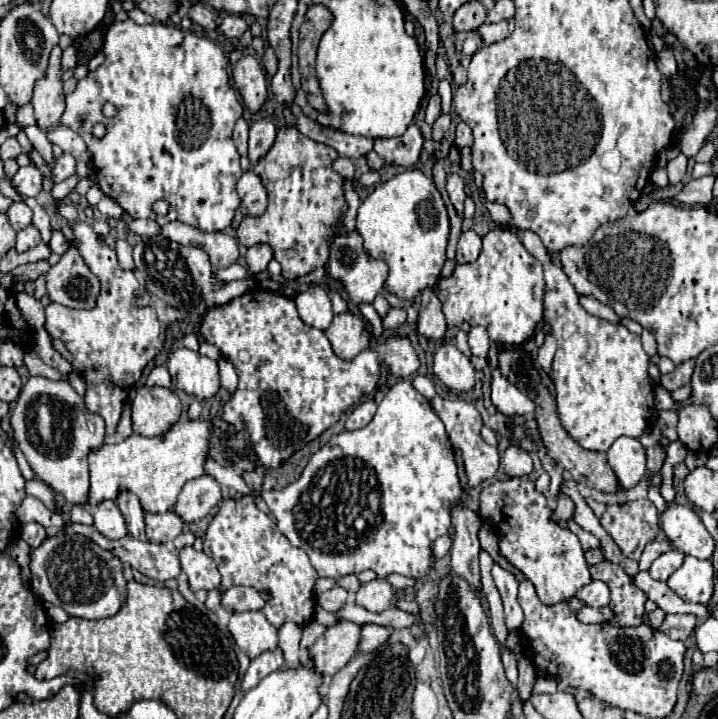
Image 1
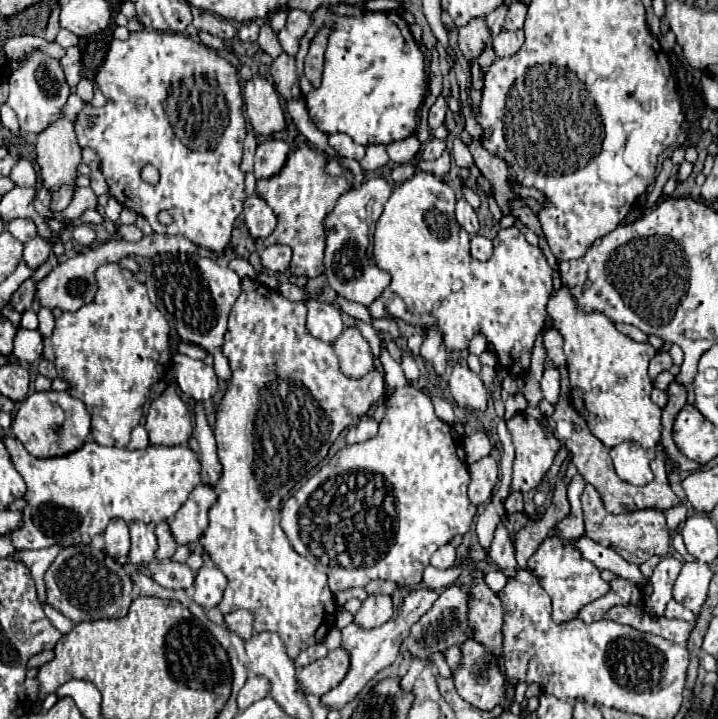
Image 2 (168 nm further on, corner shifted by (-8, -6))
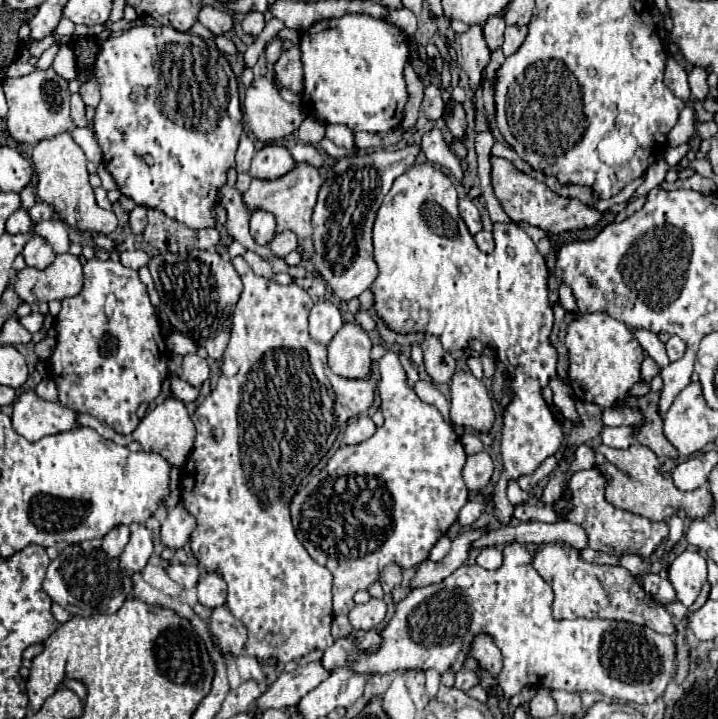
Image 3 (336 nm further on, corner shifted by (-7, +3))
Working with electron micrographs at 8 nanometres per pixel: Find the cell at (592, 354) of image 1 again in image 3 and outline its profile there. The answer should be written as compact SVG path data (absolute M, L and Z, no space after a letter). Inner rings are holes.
M586 313L578 321L572 321L568 325L566 347L570 353L568 375L574 397L604 407L602 421L608 427L634 427L642 423L642 415L638 411L622 405L614 407L614 403L618 399L624 399L628 395L628 389L640 381L640 363L644 359L644 351L632 331L622 321L612 319L608 313Z

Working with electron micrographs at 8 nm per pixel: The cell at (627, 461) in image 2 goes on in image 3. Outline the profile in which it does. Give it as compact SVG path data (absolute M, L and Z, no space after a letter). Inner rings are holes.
M620 425L620 427L604 427L600 433L600 441L606 447L614 449L628 449L636 439L634 439L634 429Z

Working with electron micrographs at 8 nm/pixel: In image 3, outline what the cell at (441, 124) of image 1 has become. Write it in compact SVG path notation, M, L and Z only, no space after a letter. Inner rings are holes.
M408 145L404 149L394 151L372 151L372 155L350 155L334 163L334 167L326 173L324 187L318 191L318 203L314 207L312 225L314 225L314 267L316 271L326 279L332 293L338 295L342 301L350 301L358 297L362 291L366 291L376 275L378 265L372 259L372 225L378 213L378 207L384 199L384 195L390 191L396 177L400 177L416 159L420 153L418 145Z

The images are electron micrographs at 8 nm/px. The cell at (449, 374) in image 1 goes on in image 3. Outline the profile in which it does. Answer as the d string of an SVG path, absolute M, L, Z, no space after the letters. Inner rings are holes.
M462 371L452 377L450 391L452 421L476 433L488 433L494 425L494 409L484 383L476 379L470 371Z

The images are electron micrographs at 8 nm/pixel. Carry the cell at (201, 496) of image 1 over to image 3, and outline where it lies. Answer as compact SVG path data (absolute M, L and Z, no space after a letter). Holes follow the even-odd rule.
M178 503L174 509L168 511L168 517L166 521L162 523L162 529L160 529L160 537L162 537L162 543L168 547L168 549L180 549L186 545L186 541L190 539L190 533L194 531L196 527L196 521L192 519L192 515L188 515L182 507L182 503Z

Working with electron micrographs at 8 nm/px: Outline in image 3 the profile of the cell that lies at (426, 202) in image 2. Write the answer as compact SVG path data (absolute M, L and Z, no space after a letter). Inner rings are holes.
M414 163L402 173L388 195L384 197L380 211L374 221L373 257L380 269L374 285L374 309L382 321L394 333L428 333L436 335L442 341L446 351L464 349L472 339L478 339L484 347L490 347L498 353L498 359L504 363L506 373L512 383L512 401L504 409L504 429L502 429L502 461L504 471L498 481L498 489L492 495L494 513L500 523L512 519L514 505L506 499L508 479L518 479L520 475L534 473L536 467L562 445L562 427L554 413L542 397L542 389L552 377L556 377L558 351L550 343L550 333L554 325L552 305L548 301L548 269L544 257L538 253L534 241L514 223L496 223L494 225L494 253L482 253L466 229L464 221L458 215L458 195L456 187L440 169L432 163Z

